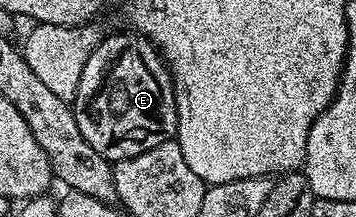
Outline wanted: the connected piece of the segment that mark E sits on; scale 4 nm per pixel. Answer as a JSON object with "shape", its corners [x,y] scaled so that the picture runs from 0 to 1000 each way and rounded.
{"shape":[[[376,143],[295,166],[258,240],[298,300],[292,346],[236,484],[199,484],[202,525],[230,604],[230,641],[301,742],[331,747],[399,714],[444,659],[494,627],[494,461],[469,295],[441,221],[396,161],[376,180]]]}

